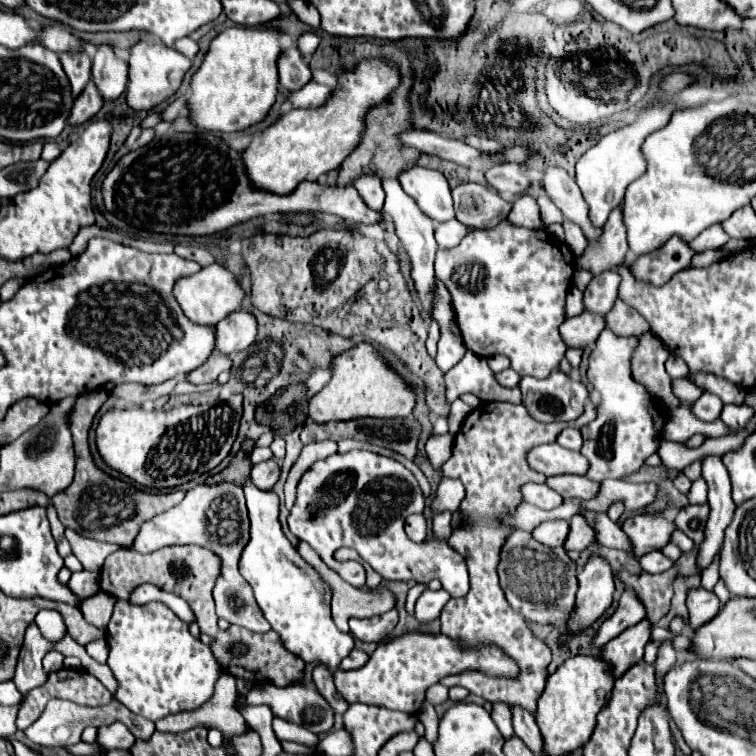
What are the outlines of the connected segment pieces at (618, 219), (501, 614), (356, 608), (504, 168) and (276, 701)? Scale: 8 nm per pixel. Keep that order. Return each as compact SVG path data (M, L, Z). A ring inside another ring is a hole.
M622 207L612 211L606 225L602 227L602 235L588 243L586 251L576 257L576 265L580 269L590 271L592 275L600 275L602 271L616 269L624 263L628 253L626 227L622 223Z
M588 401L586 403L586 409L584 413L574 419L572 423L540 423L536 419L532 419L528 415L528 411L524 409L524 405L512 405L512 403L482 403L478 405L460 425L460 433L458 437L454 437L454 449L452 449L452 457L442 465L442 473L448 475L448 477L456 477L464 483L466 487L466 497L464 497L464 503L460 503L460 509L462 513L466 515L466 521L462 525L462 529L454 531L448 539L448 545L464 555L464 561L466 561L466 567L468 567L468 575L470 575L470 591L466 597L460 597L460 599L450 599L444 609L442 609L442 615L440 615L440 623L442 623L442 635L448 635L450 639L456 639L462 643L464 649L476 649L476 647L482 647L482 645L494 645L494 647L500 647L500 649L506 649L508 657L514 657L516 663L518 663L518 675L514 679L510 677L490 677L482 671L462 671L458 675L452 675L452 677L445 677L440 681L442 685L446 687L454 687L454 685L460 685L460 687L466 687L470 693L474 695L480 695L484 697L486 701L494 703L494 701L504 701L508 705L516 703L528 711L534 711L536 707L536 699L540 695L540 691L544 691L544 683L546 683L546 665L550 663L552 659L552 653L550 653L550 647L538 639L530 627L526 625L526 621L508 605L506 597L504 597L504 591L500 589L498 585L498 575L496 575L496 563L498 563L498 553L500 553L500 547L504 545L504 539L508 535L508 529L504 529L502 525L498 525L496 517L500 515L506 515L508 511L514 511L514 507L522 501L520 499L520 487L528 481L536 481L536 483L544 483L546 477L532 471L526 463L526 453L530 447L534 445L542 445L542 443L554 443L556 435L566 429L566 427L576 427L580 429L584 423L590 423L594 421L598 415L598 403L596 401Z
M300 543L298 553L330 585L330 589L332 589L331 616L336 627L342 632L349 632L350 617L358 617L358 619L374 617L374 615L382 615L394 607L392 593L388 593L388 591L370 593L370 591L362 591L362 589L348 585L344 579L340 579L340 575L336 571L326 567L324 561L316 555L316 551L312 551L312 547L308 547L306 543Z
M500 163L490 167L486 173L486 183L496 189L500 195L520 195L528 187L528 179L520 175L514 163Z
M258 685L246 695L246 701L252 705L268 705L274 717L306 725L316 735L328 733L334 723L332 709L314 687Z

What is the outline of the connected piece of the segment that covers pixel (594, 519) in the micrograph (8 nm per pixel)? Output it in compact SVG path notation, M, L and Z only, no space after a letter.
M582 509L578 515L584 517L586 523L594 529L596 541L600 545L608 545L608 547L614 547L614 549L630 551L628 537L624 535L624 531L620 529L618 523L610 521L610 517L606 513L596 513L596 511L590 511L590 509Z

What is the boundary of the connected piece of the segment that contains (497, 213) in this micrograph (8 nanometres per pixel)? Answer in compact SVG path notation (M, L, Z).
M466 183L452 189L456 219L474 229L492 229L510 213L510 203L486 185Z

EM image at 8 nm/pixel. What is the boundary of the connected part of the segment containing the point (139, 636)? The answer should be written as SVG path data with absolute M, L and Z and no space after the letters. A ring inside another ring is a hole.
M116 601L106 627L106 641L110 647L106 665L118 681L114 699L150 721L200 707L212 695L222 671L210 647L190 635L188 625L162 603L130 605Z

